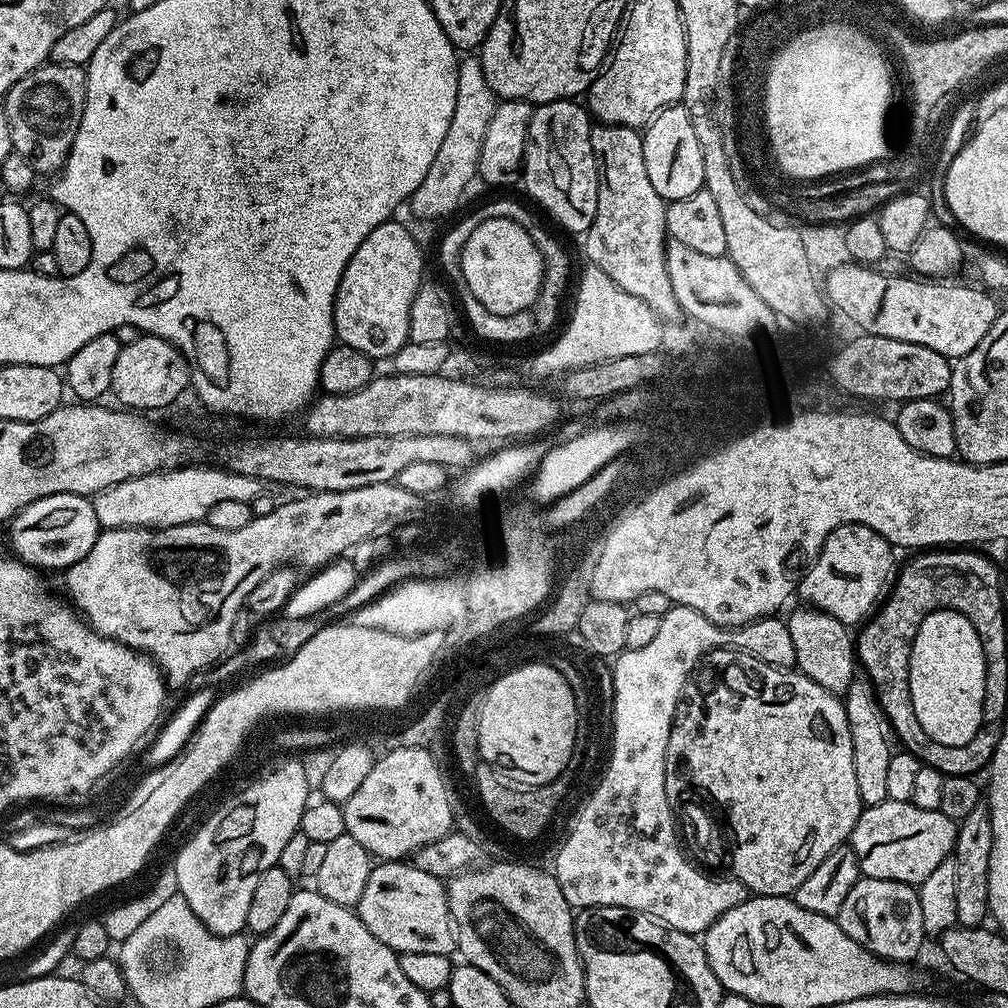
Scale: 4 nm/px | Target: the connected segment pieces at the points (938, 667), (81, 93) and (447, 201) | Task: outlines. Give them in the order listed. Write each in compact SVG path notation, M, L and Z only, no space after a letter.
M937 608L923 617L912 643L909 662L909 698L911 715L916 715L919 731L926 733L935 744L967 746L985 723L984 691L988 685L987 664L984 661L982 642L978 630L968 616L953 608Z
M45 63L18 81L3 97L15 152L28 157L38 174L59 173L72 149L84 113L88 89L85 69L78 65Z
M475 55L468 56L457 63L458 98L454 98L454 118L450 118L450 126L446 129L446 138L442 138L442 147L434 162L430 162L430 170L426 170L426 178L418 186L418 190L410 197L412 212L420 220L440 220L448 216L460 204L468 183L477 179L476 167L482 154L482 138L486 138L486 126L490 126L490 118L494 118L498 98L494 90L490 90L490 82L486 82L486 74L482 74L482 66Z

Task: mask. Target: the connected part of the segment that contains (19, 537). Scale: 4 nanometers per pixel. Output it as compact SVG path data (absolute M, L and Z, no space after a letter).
M69 492L35 500L12 517L8 530L11 555L37 570L67 570L74 562L90 554L90 546L94 546L102 531L92 500Z

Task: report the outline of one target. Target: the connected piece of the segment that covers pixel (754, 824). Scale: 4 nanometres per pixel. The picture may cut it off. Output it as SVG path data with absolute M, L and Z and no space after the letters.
M767 664L744 688L748 688L744 704L728 720L720 720L715 711L703 717L708 736L700 744L690 744L686 771L724 808L724 820L732 823L734 838L740 840L736 872L740 872L745 889L757 896L791 897L816 867L851 837L862 811L848 715L839 695L827 692L806 673L784 666Z

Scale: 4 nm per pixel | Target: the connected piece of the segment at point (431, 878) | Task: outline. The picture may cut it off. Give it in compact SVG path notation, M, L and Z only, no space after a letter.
M404 860L377 863L354 911L374 938L398 954L413 952L452 956L457 951L456 934L448 914L445 881L434 874L426 874L426 870L418 870L415 863Z

